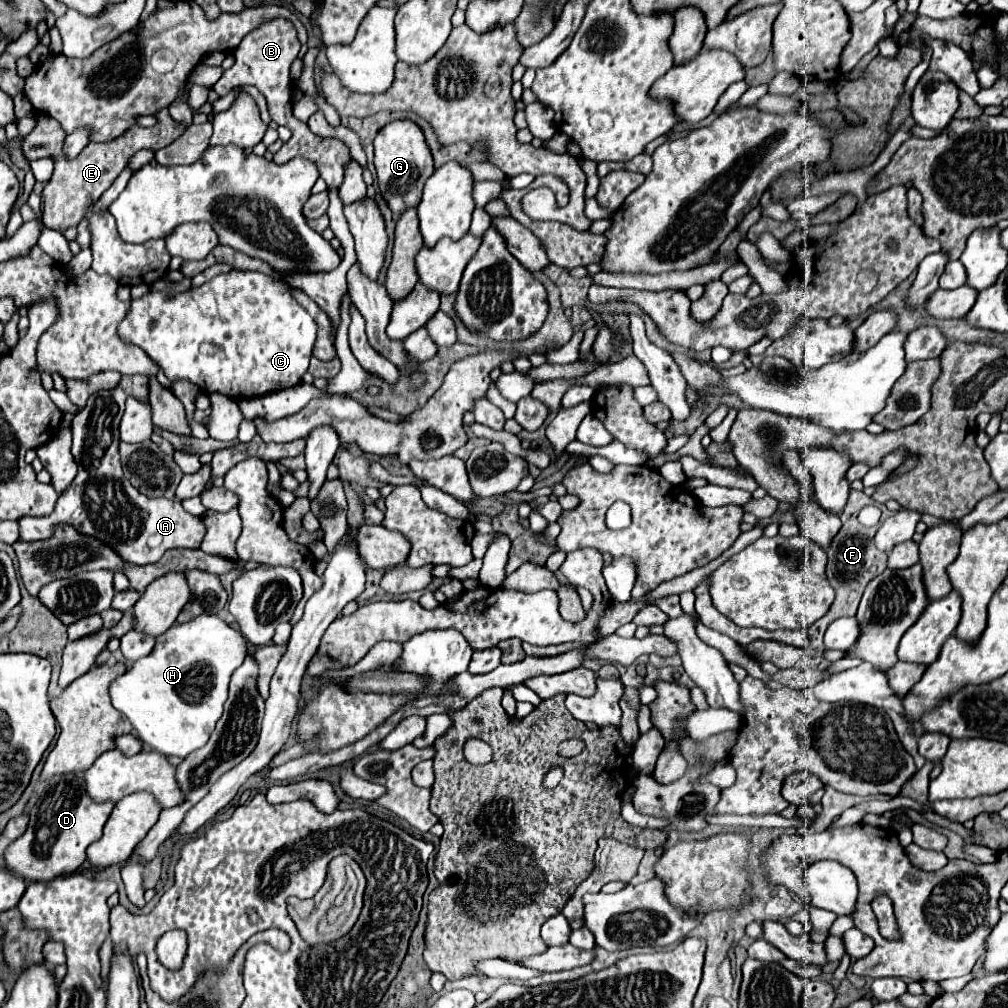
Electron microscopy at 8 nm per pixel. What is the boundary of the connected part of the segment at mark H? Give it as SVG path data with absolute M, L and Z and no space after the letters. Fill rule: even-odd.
M203 614L187 624L175 624L165 634L157 636L157 644L149 656L133 662L123 676L111 682L109 686L111 704L133 724L137 736L153 750L165 756L185 758L193 750L207 744L211 732L215 730L217 720L221 718L231 674L235 672L235 668L239 668L239 664L243 664L245 656L247 656L247 640L243 638L241 632L231 628L219 616Z

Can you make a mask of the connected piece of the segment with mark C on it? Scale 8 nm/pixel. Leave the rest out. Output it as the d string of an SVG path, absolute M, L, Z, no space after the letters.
M231 270L215 276L199 288L189 288L173 296L169 290L153 290L137 300L131 300L127 316L119 322L121 342L139 346L161 366L163 374L171 382L189 380L201 392L217 392L233 400L263 396L267 392L299 384L301 376L309 368L315 334L317 322L299 302L295 302L289 286L269 274L253 270Z

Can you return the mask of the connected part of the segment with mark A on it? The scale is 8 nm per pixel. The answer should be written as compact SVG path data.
M123 376L121 382L105 392L105 396L91 396L83 410L73 418L73 446L71 454L79 466L79 474L67 494L59 496L55 508L55 524L75 526L85 536L93 536L111 546L119 558L129 564L145 566L157 562L171 548L199 548L207 528L199 516L183 510L179 500L147 498L123 476L119 462L119 418L125 410L125 400L133 396L149 402L149 378Z

